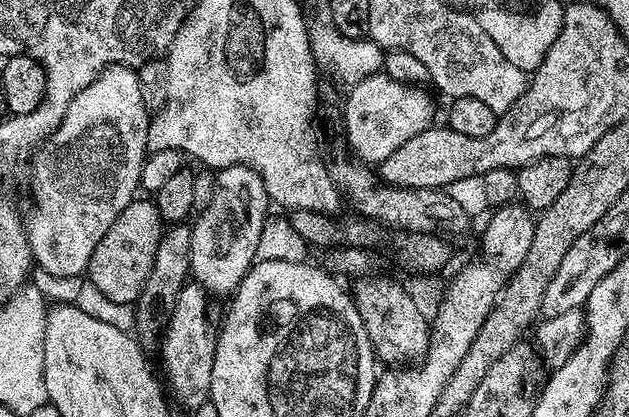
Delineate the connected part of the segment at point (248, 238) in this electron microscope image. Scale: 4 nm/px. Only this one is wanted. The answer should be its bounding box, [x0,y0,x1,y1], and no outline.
[192,164,272,293]

